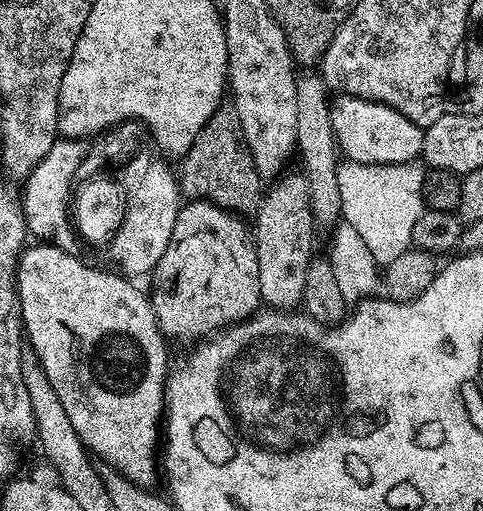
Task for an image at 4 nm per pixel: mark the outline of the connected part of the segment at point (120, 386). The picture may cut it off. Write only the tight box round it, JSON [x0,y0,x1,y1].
[16,242,168,486]

